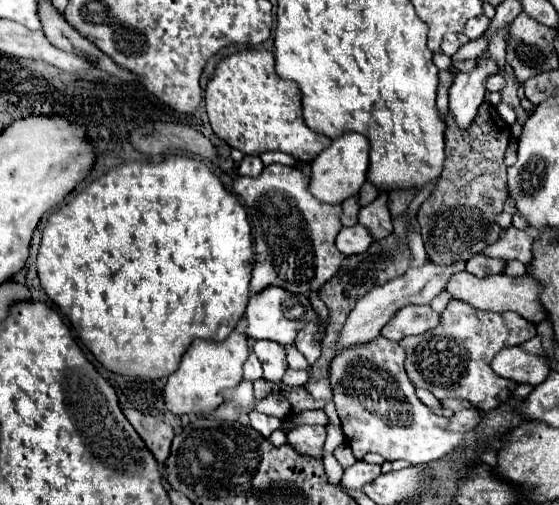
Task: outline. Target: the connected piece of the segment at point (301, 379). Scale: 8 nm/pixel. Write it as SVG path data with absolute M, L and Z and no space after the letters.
M288 369L282 381L288 383L288 385L296 385L296 387L300 387L300 385L306 383L306 379L308 379L308 371L292 371L292 369Z

